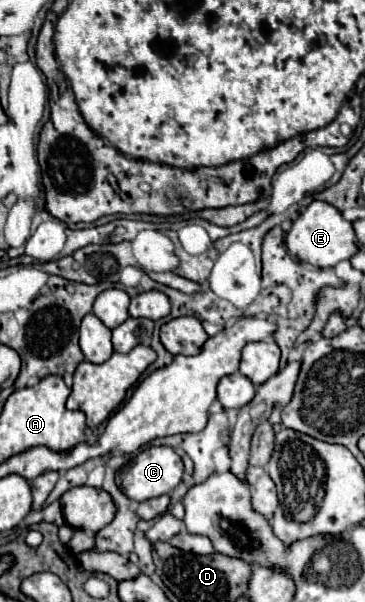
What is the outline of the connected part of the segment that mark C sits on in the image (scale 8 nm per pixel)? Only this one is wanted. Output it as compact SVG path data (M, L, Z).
M151 446L121 472L121 490L129 500L145 502L169 494L183 476L181 456L169 446Z

